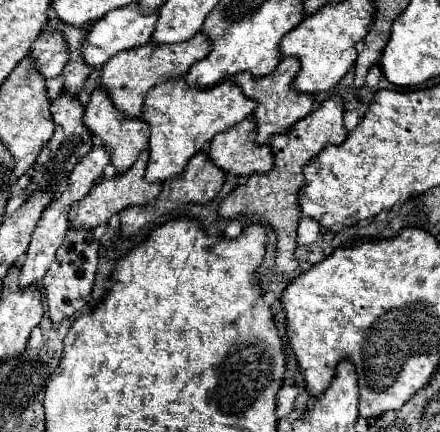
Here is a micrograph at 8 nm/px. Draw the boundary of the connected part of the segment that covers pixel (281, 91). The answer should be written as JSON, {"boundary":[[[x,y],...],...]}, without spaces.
{"boundary":[[[285,57],[281,59],[279,67],[265,75],[265,77],[249,77],[249,73],[237,73],[233,79],[237,81],[237,85],[241,87],[241,91],[255,99],[259,105],[255,109],[255,119],[257,119],[257,143],[263,145],[267,141],[267,137],[277,135],[277,133],[287,133],[297,121],[301,121],[303,117],[307,117],[313,111],[313,103],[315,103],[315,95],[311,93],[299,93],[295,91],[293,79],[299,73],[301,65],[295,57]]]}

